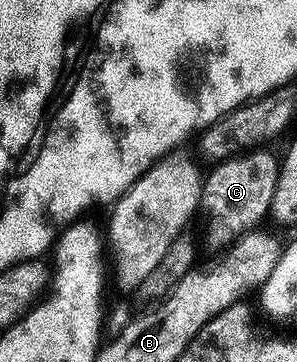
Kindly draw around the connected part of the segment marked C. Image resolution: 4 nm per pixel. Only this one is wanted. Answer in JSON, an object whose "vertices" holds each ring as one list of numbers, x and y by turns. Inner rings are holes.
{"vertices":[[257,146,252,150,245,150,242,156,230,154,224,160,214,163,213,169,208,169,201,185,201,208,209,214,209,232,213,235,213,240,217,246,225,246,234,238,242,236,244,232,252,231,258,227,257,224,264,216,270,215,275,190,279,182,279,170,281,162,278,153,268,152,269,148]]}

